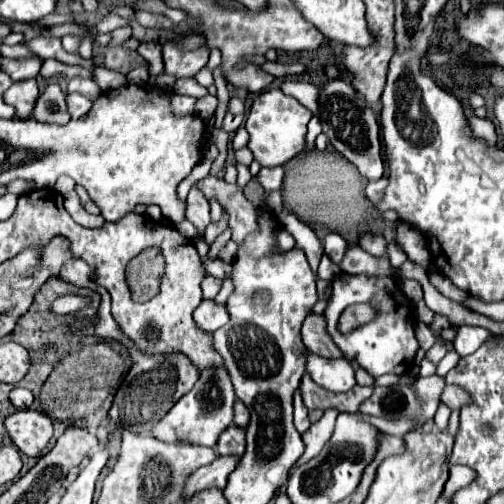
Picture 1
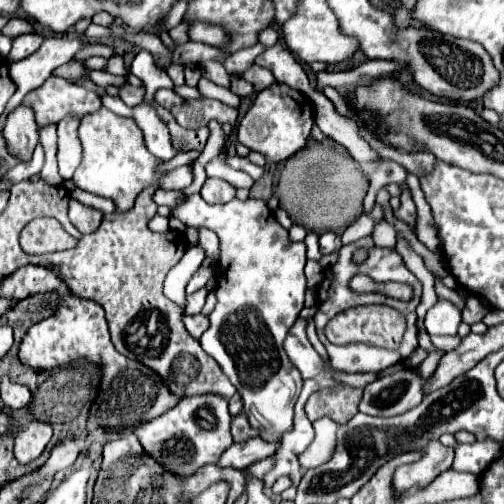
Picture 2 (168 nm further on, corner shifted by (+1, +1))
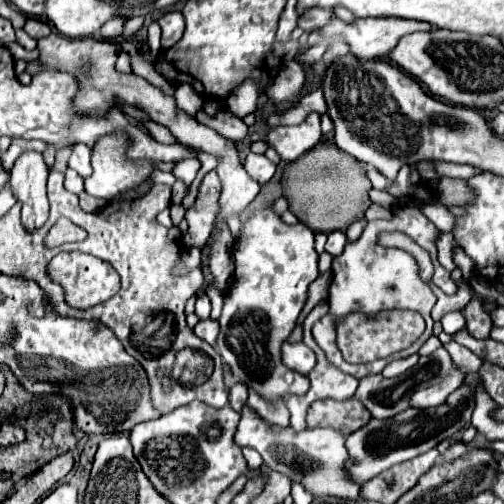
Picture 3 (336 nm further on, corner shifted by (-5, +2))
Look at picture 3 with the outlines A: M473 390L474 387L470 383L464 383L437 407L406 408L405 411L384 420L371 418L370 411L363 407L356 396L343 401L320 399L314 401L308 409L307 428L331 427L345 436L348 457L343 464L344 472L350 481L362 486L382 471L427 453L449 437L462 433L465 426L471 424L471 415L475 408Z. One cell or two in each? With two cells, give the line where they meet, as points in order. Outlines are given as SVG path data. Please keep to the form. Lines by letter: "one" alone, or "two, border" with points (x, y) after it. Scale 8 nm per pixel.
A: two, border (371, 418), (358, 428), (345, 436)

